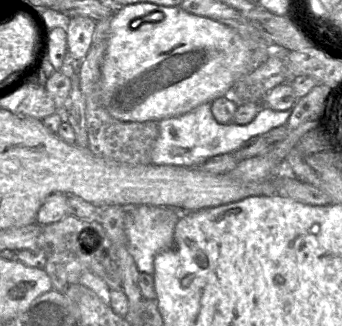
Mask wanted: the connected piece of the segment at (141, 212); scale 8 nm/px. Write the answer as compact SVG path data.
M136 205L127 208L128 250L139 272L154 274L155 257L173 243L178 220L177 212L171 207Z

